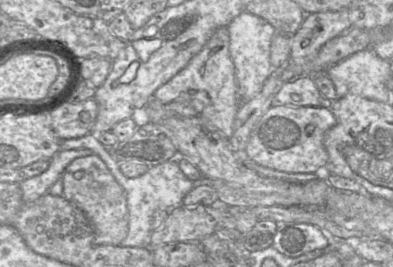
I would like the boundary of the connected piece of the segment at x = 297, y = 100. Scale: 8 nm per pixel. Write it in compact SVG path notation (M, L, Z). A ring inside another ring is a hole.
M305 76L285 82L275 97L274 105L330 108L332 103L319 92L313 76Z

